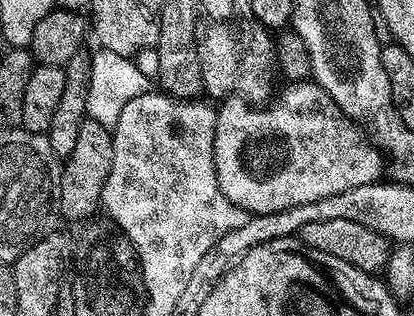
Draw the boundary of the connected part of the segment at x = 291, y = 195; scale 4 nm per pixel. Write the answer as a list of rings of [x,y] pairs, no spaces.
[[[307,79],[287,84],[285,87],[287,89],[279,95],[278,102],[271,109],[253,109],[242,98],[242,95],[231,95],[217,106],[218,122],[214,132],[214,166],[216,167],[218,186],[220,191],[224,191],[224,195],[229,201],[236,203],[250,215],[284,211],[288,207],[300,207],[304,203],[316,203],[316,199],[328,199],[328,195],[340,195],[340,191],[348,191],[348,187],[371,185],[373,181],[379,180],[382,175],[380,174],[381,171],[382,173],[384,171],[383,154],[370,144],[369,140],[364,136],[363,130],[355,125],[349,117],[346,117],[344,111],[340,111],[340,107],[328,95],[328,91],[322,89],[321,85]]]

